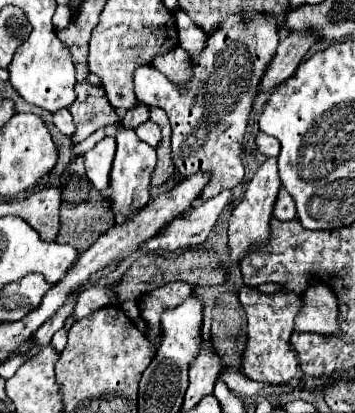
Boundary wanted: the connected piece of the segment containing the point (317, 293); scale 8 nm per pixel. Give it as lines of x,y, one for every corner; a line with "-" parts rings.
319,283
303,293
303,307
295,319
295,329
331,335
339,327
339,305
333,291

